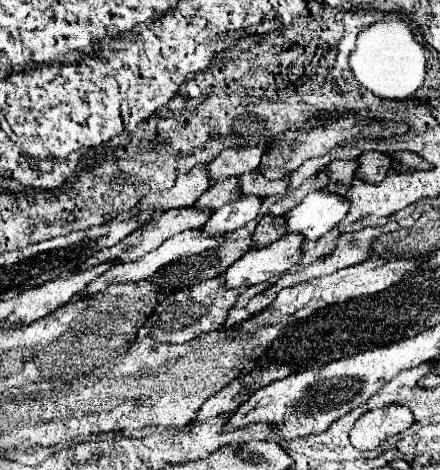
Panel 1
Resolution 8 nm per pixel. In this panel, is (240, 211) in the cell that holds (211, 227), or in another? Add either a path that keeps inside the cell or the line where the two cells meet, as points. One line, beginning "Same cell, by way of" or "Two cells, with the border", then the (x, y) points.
Same cell, by way of (232, 222)

